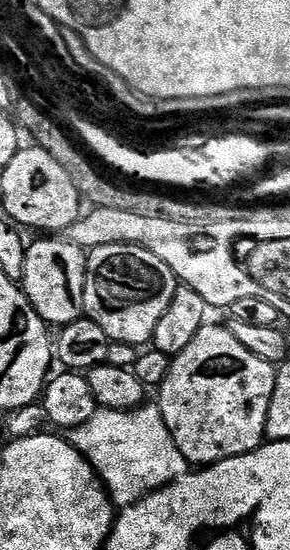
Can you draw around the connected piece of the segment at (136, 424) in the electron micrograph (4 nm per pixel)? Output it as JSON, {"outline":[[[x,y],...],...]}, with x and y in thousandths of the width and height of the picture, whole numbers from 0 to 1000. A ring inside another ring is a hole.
{"outline":[[[507,731],[441,747],[341,742],[307,767],[241,780],[238,798],[324,851],[414,925],[497,909],[517,895],[545,895],[652,856],[645,835],[610,818],[610,804],[597,804],[597,789],[531,733]]]}

